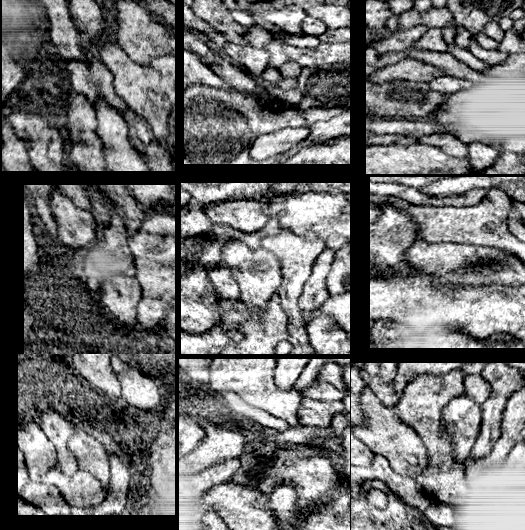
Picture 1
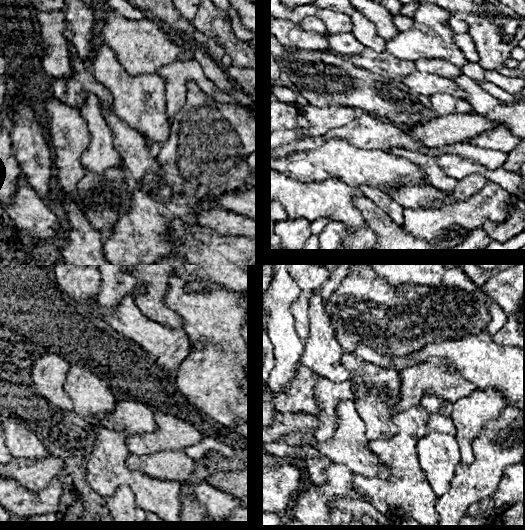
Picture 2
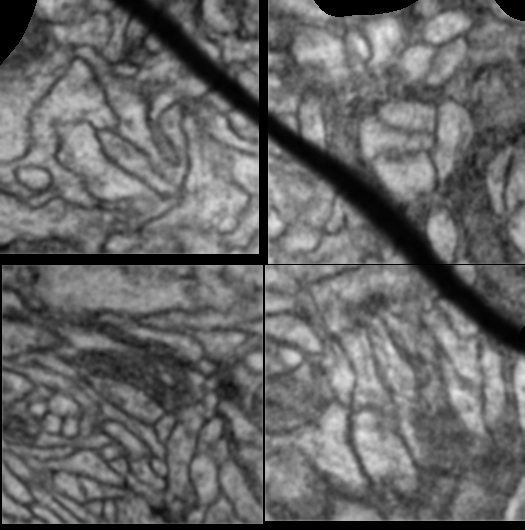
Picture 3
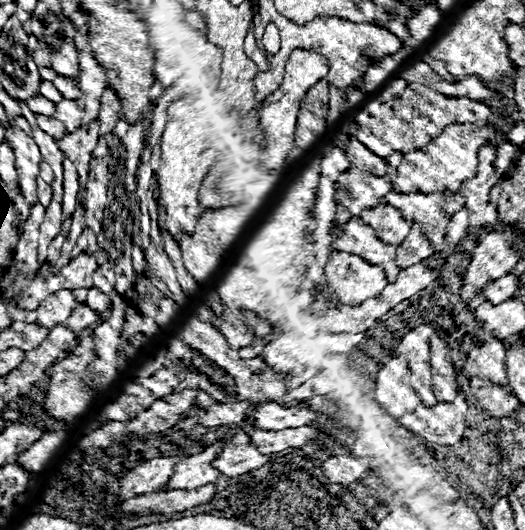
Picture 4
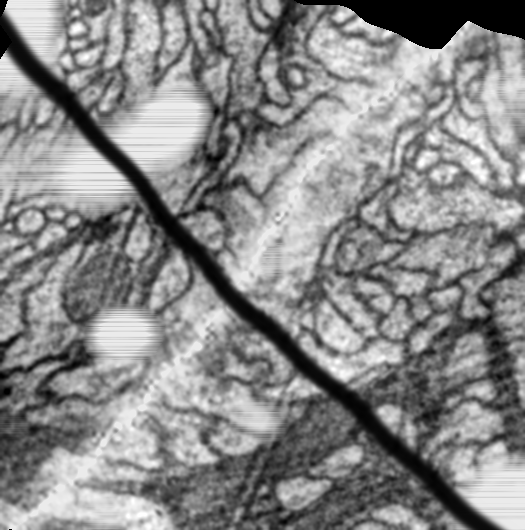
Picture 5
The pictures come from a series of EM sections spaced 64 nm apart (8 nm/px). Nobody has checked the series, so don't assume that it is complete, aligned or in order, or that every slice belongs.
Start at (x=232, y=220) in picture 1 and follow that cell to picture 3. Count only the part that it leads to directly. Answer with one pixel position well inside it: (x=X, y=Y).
(x=297, y=331)

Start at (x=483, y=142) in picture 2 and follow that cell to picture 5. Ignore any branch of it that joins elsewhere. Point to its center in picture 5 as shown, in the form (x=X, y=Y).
(x=174, y=27)

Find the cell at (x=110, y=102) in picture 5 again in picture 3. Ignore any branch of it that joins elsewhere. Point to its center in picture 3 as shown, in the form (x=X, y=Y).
(x=50, y=362)

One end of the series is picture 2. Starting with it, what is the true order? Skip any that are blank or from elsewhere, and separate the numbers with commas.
2, 1, 5, 4, 3

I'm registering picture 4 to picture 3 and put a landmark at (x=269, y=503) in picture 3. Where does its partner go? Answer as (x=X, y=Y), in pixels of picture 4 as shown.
(x=48, y=377)

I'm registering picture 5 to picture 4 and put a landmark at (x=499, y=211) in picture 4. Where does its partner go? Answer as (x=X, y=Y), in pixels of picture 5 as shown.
(x=496, y=304)

